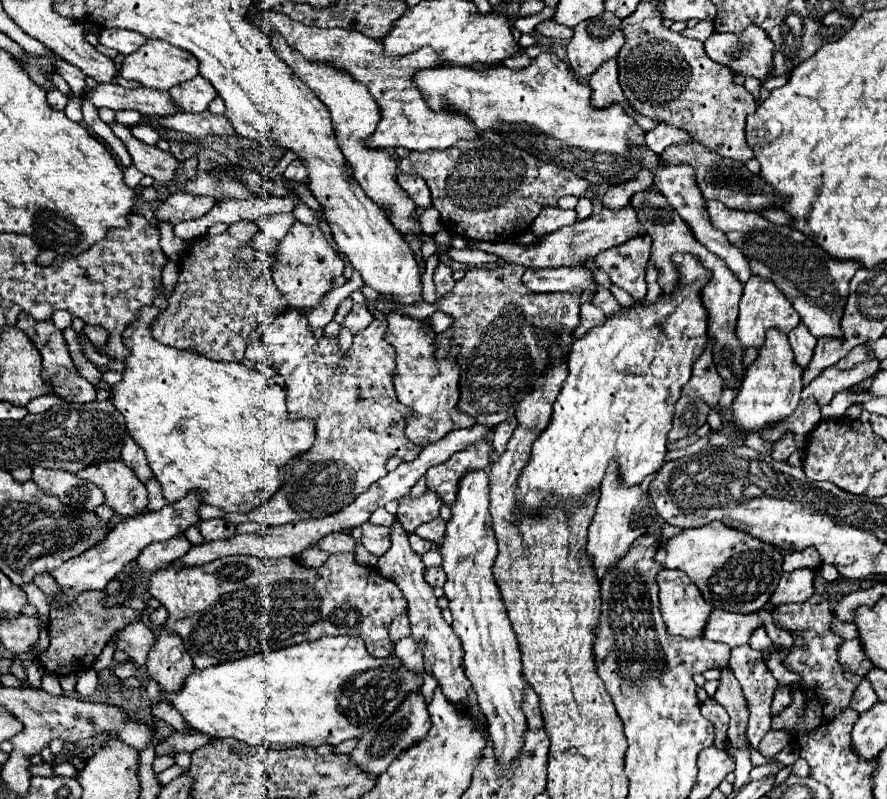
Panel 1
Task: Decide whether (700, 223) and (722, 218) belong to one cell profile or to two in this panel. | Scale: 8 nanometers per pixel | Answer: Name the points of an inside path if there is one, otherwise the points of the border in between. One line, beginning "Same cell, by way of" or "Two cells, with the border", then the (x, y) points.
Two cells, with the border (707, 201), (705, 209), (709, 213), (712, 226), (721, 230), (728, 237), (730, 244), (733, 244), (743, 252), (743, 255), (748, 259), (752, 274)

